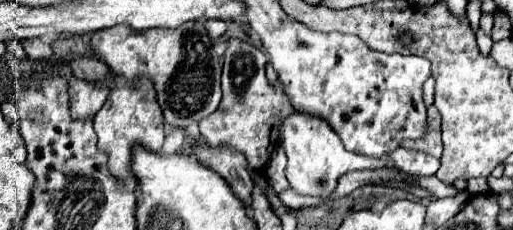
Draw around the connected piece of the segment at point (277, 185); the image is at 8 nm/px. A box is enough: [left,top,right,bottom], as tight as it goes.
[266,147,290,195]

